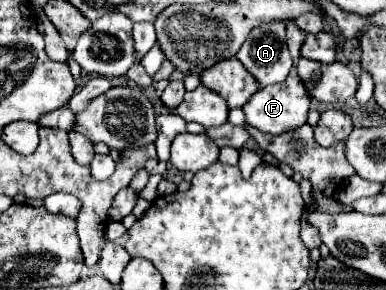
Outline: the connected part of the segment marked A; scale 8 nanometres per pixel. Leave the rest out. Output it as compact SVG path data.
M272 21L258 25L236 53L236 59L258 79L260 87L284 81L292 69L292 57L286 43L286 21Z

